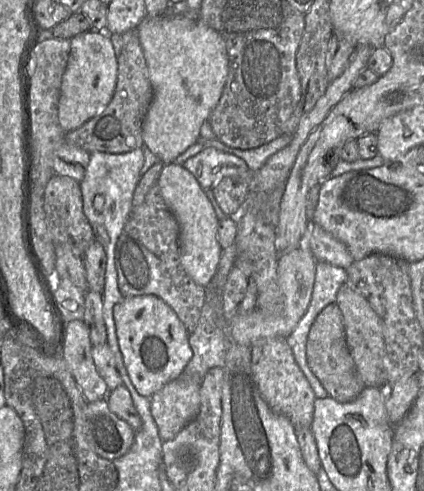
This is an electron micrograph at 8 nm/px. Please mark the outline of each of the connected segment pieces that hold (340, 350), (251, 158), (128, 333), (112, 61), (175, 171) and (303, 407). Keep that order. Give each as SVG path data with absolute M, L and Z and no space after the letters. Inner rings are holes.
M335 303L323 308L312 323L306 343L306 360L329 396L340 403L353 401L367 388L347 347L343 316Z
M284 134L267 144L248 150L231 148L225 144L222 144L221 141L219 141L218 139L207 141L203 141L200 139L199 141L203 143L204 148L213 147L223 152L236 155L246 162L251 171L256 172L263 165L265 165L267 160L272 155L282 150L290 143L292 135L293 134Z
M146 294L122 299L114 307L119 348L137 392L149 397L177 378L192 358L189 334L174 310L161 298Z
M91 29L70 39L58 103L59 123L66 133L81 127L107 107L115 92L117 72L117 59L107 32Z
M174 162L164 164L158 185L164 202L179 224L181 264L198 285L206 288L217 272L223 250L218 240L219 220L213 205L195 176Z
M287 338L257 340L251 347L251 369L259 391L268 405L287 417L296 429L310 428L316 396L305 375L297 365Z

